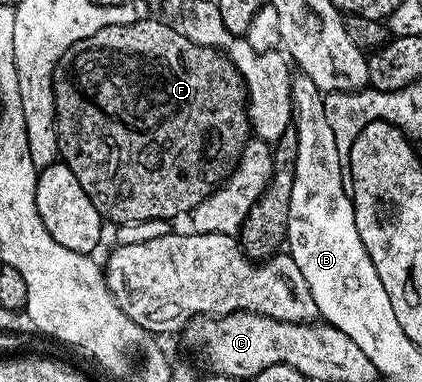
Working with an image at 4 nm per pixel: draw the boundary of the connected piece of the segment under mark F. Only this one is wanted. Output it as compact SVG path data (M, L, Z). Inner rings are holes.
M138 18L128 25L106 26L66 50L52 74L59 159L74 172L87 197L94 204L94 209L98 210L98 214L105 221L113 220L116 224L144 224L147 220L172 220L183 212L184 215L191 213L198 206L198 202L205 200L236 171L240 155L248 145L248 105L244 80L240 77L239 70L225 53L210 46L202 46L198 42L190 42L190 38L186 38L183 32L172 28L167 28L160 20L144 18Z

